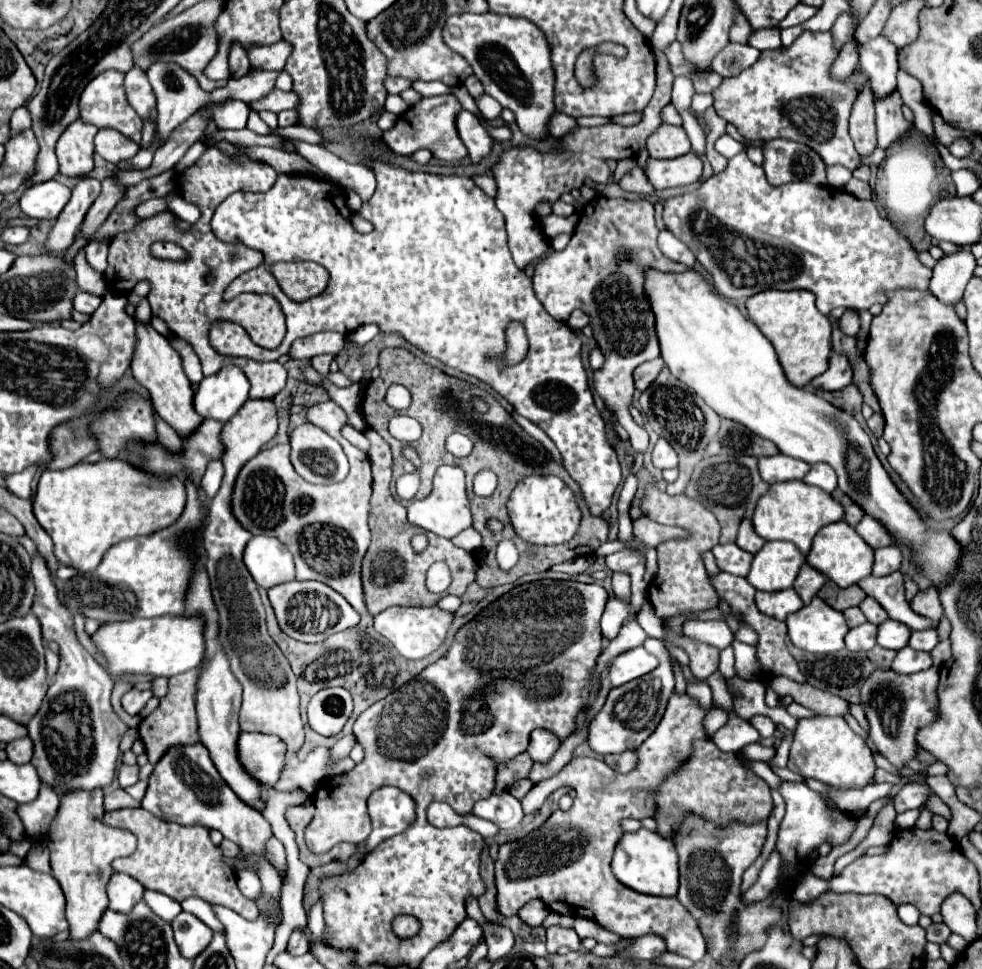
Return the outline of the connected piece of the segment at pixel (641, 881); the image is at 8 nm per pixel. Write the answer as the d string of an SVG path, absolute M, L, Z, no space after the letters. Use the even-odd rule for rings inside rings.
M646 828L638 832L626 832L622 836L612 858L612 872L622 884L628 884L632 890L642 894L676 896L678 892L678 854L674 842Z

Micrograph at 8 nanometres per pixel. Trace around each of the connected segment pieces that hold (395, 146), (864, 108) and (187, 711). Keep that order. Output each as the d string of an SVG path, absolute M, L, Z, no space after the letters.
M446 94L446 96L432 96L432 98L422 98L416 106L412 106L402 118L398 118L396 126L388 132L382 134L382 138L390 144L390 148L396 154L410 156L414 150L428 148L436 160L442 162L462 162L468 158L468 150L464 148L464 142L460 140L456 132L456 112L460 112L462 106L456 100L456 96Z
M868 82L858 92L858 98L850 114L850 136L858 154L870 154L876 148L876 124L874 124L874 96Z
M200 665L184 672L184 674L172 676L168 680L168 688L170 688L168 696L162 698L160 706L148 718L144 718L140 722L140 736L146 746L146 754L148 754L150 764L156 764L164 756L164 752L168 752L168 748L196 744L199 741L194 695L201 667Z

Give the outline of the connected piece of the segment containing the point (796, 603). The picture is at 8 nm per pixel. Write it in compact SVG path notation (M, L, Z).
M786 588L784 592L756 592L756 606L766 616L786 620L786 616L798 612L804 602L794 588Z

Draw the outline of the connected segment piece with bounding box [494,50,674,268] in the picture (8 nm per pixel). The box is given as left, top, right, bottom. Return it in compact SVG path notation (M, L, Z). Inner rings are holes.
M654 50L654 58L656 58L656 92L648 106L644 108L640 124L636 126L606 124L594 128L576 128L574 132L562 138L558 152L542 156L534 148L510 148L502 154L500 162L494 166L494 178L498 184L496 206L506 220L508 248L518 268L526 268L530 262L540 260L542 256L548 254L548 240L544 232L540 232L540 226L532 216L534 206L540 202L554 204L564 192L580 188L586 180L602 180L602 166L606 164L606 160L622 160L630 156L636 158L638 152L646 146L646 138L652 132L656 132L658 126L662 124L660 110L670 102L674 74L670 72L664 52Z

